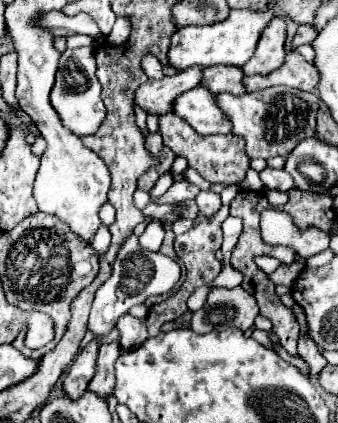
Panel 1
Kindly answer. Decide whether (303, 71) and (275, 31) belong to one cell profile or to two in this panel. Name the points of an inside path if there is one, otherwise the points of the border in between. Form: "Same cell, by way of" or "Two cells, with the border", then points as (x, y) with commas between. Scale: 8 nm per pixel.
Two cells, with the border (243, 75), (266, 75), (267, 73), (273, 72), (274, 70), (280, 68), (282, 64), (284, 64), (284, 60), (287, 53)

